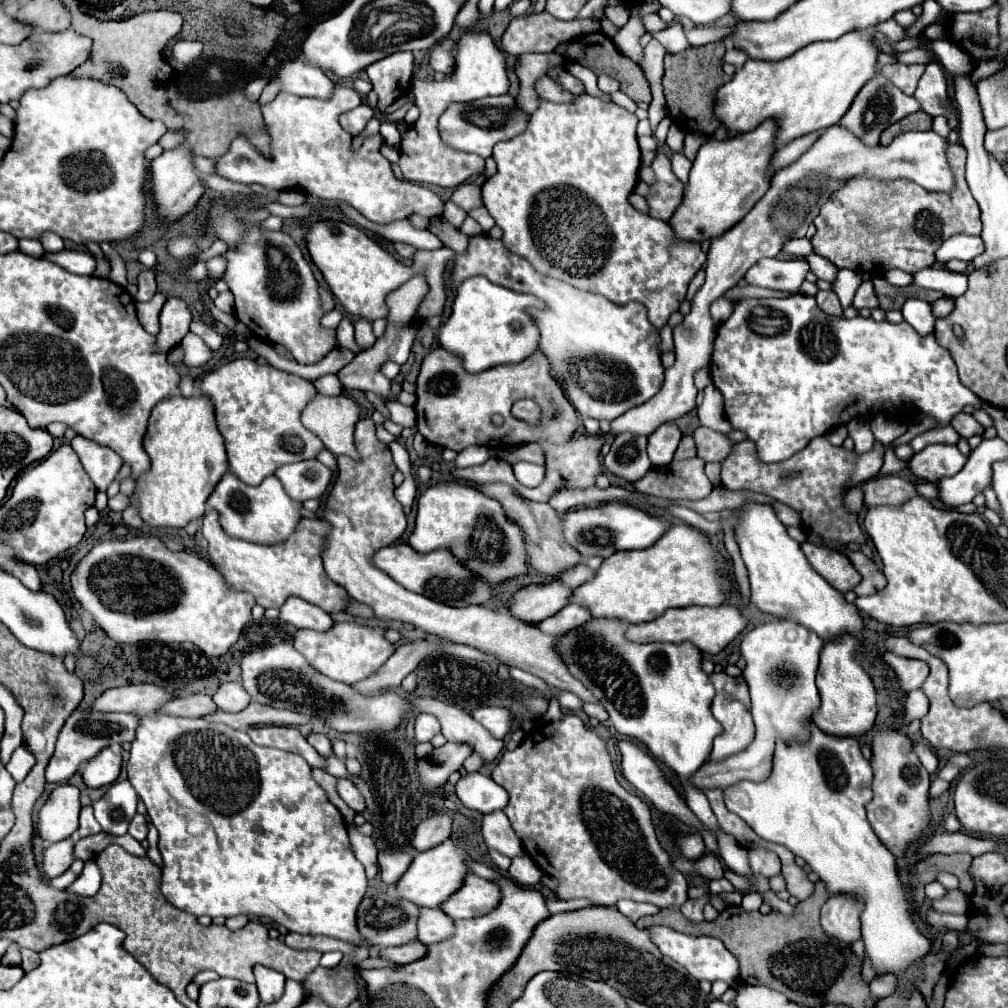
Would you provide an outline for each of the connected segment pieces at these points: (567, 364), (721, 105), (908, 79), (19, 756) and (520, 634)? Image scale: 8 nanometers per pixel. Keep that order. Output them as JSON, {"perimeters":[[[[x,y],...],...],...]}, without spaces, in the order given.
{"perimeters":[[[[486,234],[472,236],[468,250],[464,254],[456,254],[454,272],[452,272],[452,290],[456,292],[456,288],[458,288],[456,284],[460,284],[462,280],[466,280],[474,274],[482,274],[482,276],[490,278],[494,284],[502,284],[510,290],[530,292],[548,304],[546,310],[530,310],[530,314],[536,318],[536,324],[540,328],[540,348],[546,352],[548,360],[550,360],[550,374],[562,382],[568,400],[574,404],[574,408],[578,410],[580,416],[612,422],[614,418],[622,416],[630,408],[640,406],[646,400],[650,400],[662,388],[664,366],[662,366],[660,350],[658,350],[660,332],[656,326],[652,326],[648,322],[646,308],[640,302],[630,302],[626,306],[618,306],[600,294],[590,294],[590,292],[578,290],[562,280],[542,276],[542,274],[534,272],[534,268],[520,256],[506,252],[506,248],[500,240],[492,240]]],[[[852,30],[832,42],[814,42],[778,62],[748,60],[716,96],[716,116],[732,132],[748,132],[766,118],[776,118],[780,130],[776,148],[806,132],[834,126],[850,108],[860,88],[876,74],[880,48],[870,30]]],[[[888,64],[882,68],[882,76],[890,80],[894,86],[898,86],[904,94],[914,94],[918,80],[924,74],[924,68],[926,66],[922,64]]],[[[20,746],[20,748],[12,754],[10,762],[6,764],[8,772],[12,774],[12,778],[14,778],[16,782],[22,782],[22,780],[26,778],[26,774],[32,770],[32,766],[34,766],[34,756],[32,756],[24,746]]],[[[361,418],[356,424],[355,432],[362,460],[356,462],[348,456],[338,458],[338,480],[324,506],[324,520],[332,524],[328,546],[322,556],[326,574],[338,586],[342,586],[348,596],[368,604],[378,618],[400,620],[424,632],[434,632],[458,644],[478,648],[508,666],[516,666],[532,672],[534,676],[540,676],[558,690],[568,690],[578,694],[582,700],[594,702],[592,692],[580,680],[574,680],[574,676],[566,672],[562,660],[558,660],[558,654],[554,652],[554,636],[540,632],[536,626],[526,626],[520,620],[514,620],[514,616],[508,612],[496,612],[486,606],[452,608],[446,604],[438,604],[422,594],[414,594],[402,588],[386,572],[372,564],[372,556],[376,550],[394,544],[404,534],[406,516],[402,504],[394,498],[392,476],[396,472],[396,466],[392,462],[392,452],[388,444],[376,438],[376,427],[370,418]]]]}

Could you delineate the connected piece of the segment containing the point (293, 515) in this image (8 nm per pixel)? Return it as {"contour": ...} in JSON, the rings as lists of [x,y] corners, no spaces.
{"contour":[[[226,472],[206,502],[208,510],[220,512],[222,528],[240,540],[254,544],[280,544],[290,538],[302,520],[302,502],[292,500],[276,476],[268,476],[262,486],[246,486],[234,474]]]}

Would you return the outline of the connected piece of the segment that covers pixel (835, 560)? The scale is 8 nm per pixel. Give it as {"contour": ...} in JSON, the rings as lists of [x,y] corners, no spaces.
{"contour":[[[804,542],[802,550],[814,570],[828,580],[838,592],[846,594],[848,590],[854,590],[856,584],[862,580],[850,558],[838,550],[830,550],[826,546],[818,546],[812,542]]]}

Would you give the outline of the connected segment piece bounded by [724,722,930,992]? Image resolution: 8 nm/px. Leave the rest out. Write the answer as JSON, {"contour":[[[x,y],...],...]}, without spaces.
{"contour":[[[814,722],[808,724],[808,740],[806,742],[776,742],[772,772],[762,782],[740,780],[724,790],[726,808],[738,814],[758,836],[768,842],[782,844],[796,856],[804,858],[806,864],[820,876],[830,894],[854,894],[864,898],[862,912],[862,940],[866,946],[866,954],[870,956],[878,974],[892,972],[898,978],[898,990],[912,990],[912,980],[918,976],[914,964],[930,952],[930,940],[924,938],[916,924],[912,922],[912,904],[910,896],[898,880],[898,872],[894,866],[894,856],[874,834],[868,818],[866,804],[872,800],[872,766],[860,752],[858,738],[840,738],[828,736]]]}

